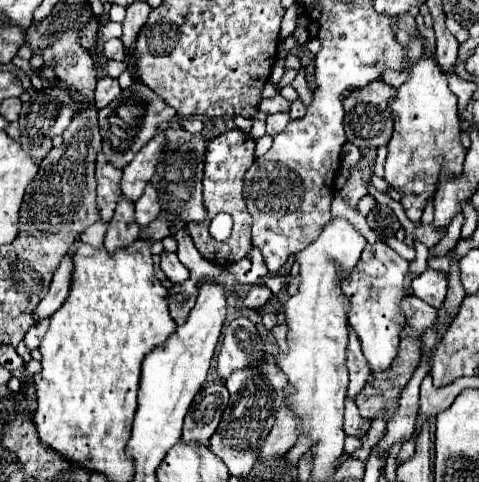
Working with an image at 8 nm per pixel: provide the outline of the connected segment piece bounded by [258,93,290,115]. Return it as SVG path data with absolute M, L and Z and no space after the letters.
M278 93L278 95L272 97L272 99L262 99L262 103L258 105L258 109L270 115L270 113L278 113L278 111L288 111L288 109L290 109L290 103Z

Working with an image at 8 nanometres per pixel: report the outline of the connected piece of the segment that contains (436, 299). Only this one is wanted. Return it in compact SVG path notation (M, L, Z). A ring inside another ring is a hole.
M426 269L422 275L418 275L412 281L412 293L422 301L426 301L428 305L442 309L444 297L446 297L446 283L448 281L440 271Z

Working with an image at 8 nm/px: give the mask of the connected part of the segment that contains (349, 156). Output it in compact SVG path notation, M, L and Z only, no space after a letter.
M346 143L346 145L342 147L342 165L344 165L344 167L354 167L360 159L362 159L361 151L356 145Z

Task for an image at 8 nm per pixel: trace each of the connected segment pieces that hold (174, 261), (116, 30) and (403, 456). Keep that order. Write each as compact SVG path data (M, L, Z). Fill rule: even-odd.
M162 251L160 255L160 267L162 271L166 273L166 277L172 281L172 283L184 283L188 277L190 277L190 271L180 263L178 255L176 253L170 253L170 251Z
M106 23L106 25L102 25L102 27L98 29L94 43L96 43L96 47L100 47L100 45L106 43L108 39L120 37L120 35L122 35L122 23Z
M414 433L412 439L408 439L408 441L402 443L402 449L400 449L400 455L398 455L398 463L404 463L404 461L408 461L408 459L414 455L414 449L416 449L416 435L418 435L418 433Z

